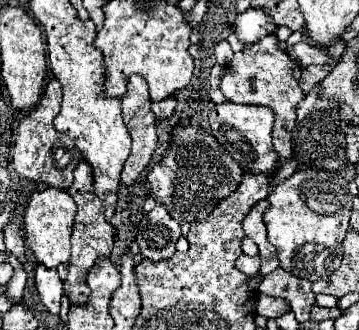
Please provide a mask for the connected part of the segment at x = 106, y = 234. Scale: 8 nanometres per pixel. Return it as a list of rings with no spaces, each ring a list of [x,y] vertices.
[[[80,162],[78,168],[74,170],[74,182],[72,182],[68,194],[74,198],[76,206],[78,206],[78,214],[76,214],[74,230],[72,230],[72,256],[70,256],[70,272],[64,280],[64,296],[74,306],[74,304],[86,304],[86,300],[90,296],[90,290],[86,286],[86,274],[98,258],[110,256],[112,244],[114,244],[114,228],[104,218],[102,202],[98,200],[98,196],[94,194],[94,188],[92,188],[92,170],[86,162]]]

